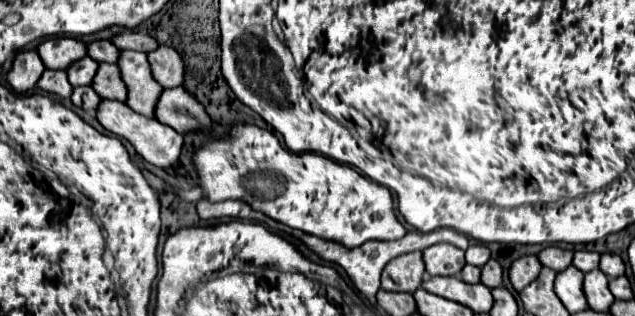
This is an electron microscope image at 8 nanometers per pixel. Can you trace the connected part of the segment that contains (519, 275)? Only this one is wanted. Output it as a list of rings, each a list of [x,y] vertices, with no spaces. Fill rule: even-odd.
[[[524,256],[524,258],[518,258],[510,270],[508,270],[508,278],[512,282],[512,288],[516,292],[520,292],[522,288],[526,288],[526,284],[530,284],[532,280],[536,280],[538,272],[542,270],[542,264],[538,264],[538,258],[536,256]]]

